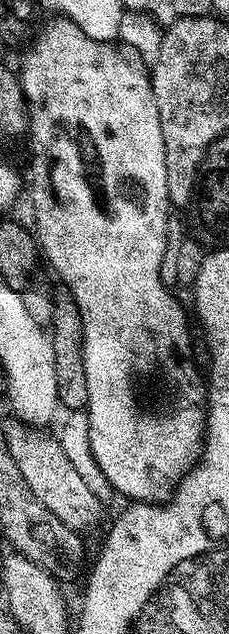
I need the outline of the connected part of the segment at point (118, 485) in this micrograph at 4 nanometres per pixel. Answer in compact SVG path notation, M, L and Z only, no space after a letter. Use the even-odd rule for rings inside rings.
M50 17L50 20L42 27L42 32L33 36L32 42L25 48L26 56L22 59L22 71L20 70L20 82L22 85L22 94L26 96L27 104L30 108L28 111L28 140L30 139L30 203L34 206L34 223L32 222L33 230L36 232L38 246L41 254L50 262L50 267L59 275L60 283L67 286L71 290L72 297L75 298L75 303L79 307L80 317L83 319L83 341L82 341L82 356L84 357L84 377L88 377L88 401L84 410L87 413L88 421L90 422L89 436L91 437L92 455L95 458L96 465L103 471L104 477L110 482L111 488L115 492L122 494L124 498L130 499L134 503L169 503L178 489L178 484L182 482L182 478L190 472L193 467L198 466L198 461L202 457L202 445L206 437L206 408L208 406L208 383L198 372L198 367L194 364L194 359L190 356L190 323L186 320L187 308L177 299L175 292L168 289L167 284L163 283L160 277L160 265L164 261L164 253L166 252L166 230L172 218L172 204L168 197L168 177L166 176L166 158L164 157L164 133L160 129L160 113L156 113L156 97L152 89L152 81L150 80L151 68L148 66L147 60L142 58L142 55L131 47L123 49L121 46L115 45L113 42L101 43L92 37L88 37L88 33L84 33L84 29L80 29L70 19L61 17Z

